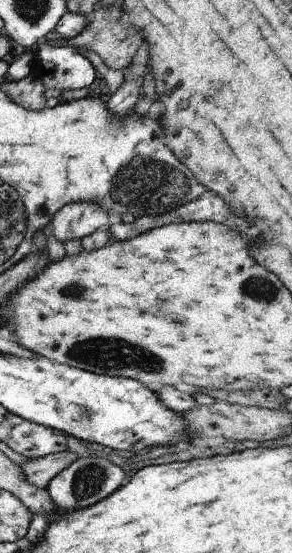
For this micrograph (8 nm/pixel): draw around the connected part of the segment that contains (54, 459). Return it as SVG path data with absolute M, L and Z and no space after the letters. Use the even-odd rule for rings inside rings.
M66 449L61 452L48 454L46 457L34 458L32 461L28 459L20 467L28 483L37 488L46 489L50 479L76 459L78 459L78 455Z

